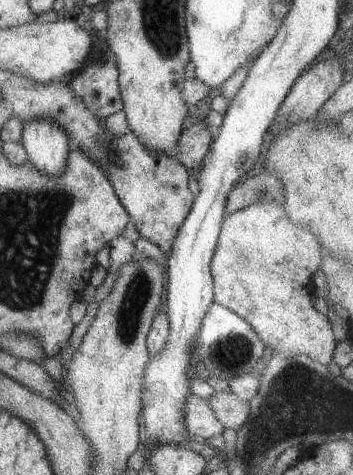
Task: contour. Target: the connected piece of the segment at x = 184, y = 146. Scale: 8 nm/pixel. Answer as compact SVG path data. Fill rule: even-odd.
M194 121L186 129L181 130L181 135L176 143L176 157L184 168L192 172L195 164L201 164L209 149L213 131L203 121Z

